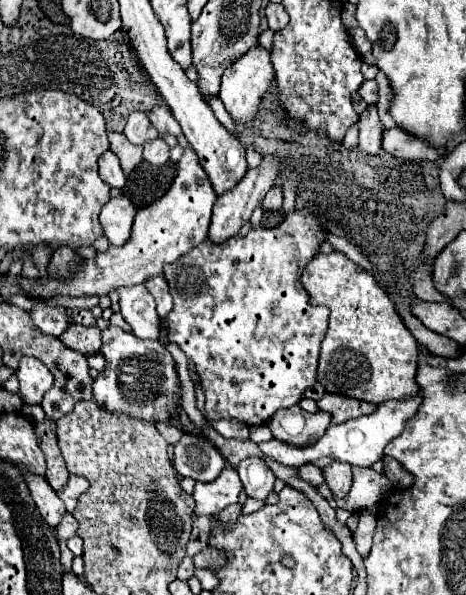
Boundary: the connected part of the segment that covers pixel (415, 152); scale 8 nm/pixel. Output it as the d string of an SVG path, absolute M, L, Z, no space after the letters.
M392 127L384 131L382 149L398 159L426 159L436 161L444 155L444 149L432 149L416 137L410 137L400 127Z

